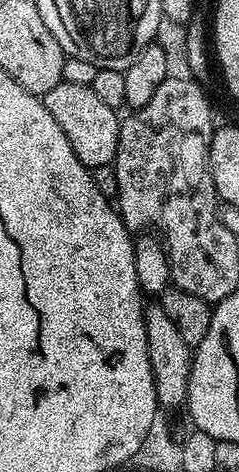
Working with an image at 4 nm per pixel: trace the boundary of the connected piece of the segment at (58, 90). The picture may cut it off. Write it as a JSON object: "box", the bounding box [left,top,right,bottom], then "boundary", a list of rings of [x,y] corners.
{"box":[43,81,121,169],"boundary":[[[64,81],[57,83],[43,97],[47,113],[55,117],[55,125],[63,129],[67,141],[71,141],[71,149],[75,149],[75,157],[83,161],[83,165],[90,169],[105,167],[117,158],[119,133],[121,132],[121,119],[118,112],[111,105],[101,100],[95,89],[87,85],[71,85]]]}

